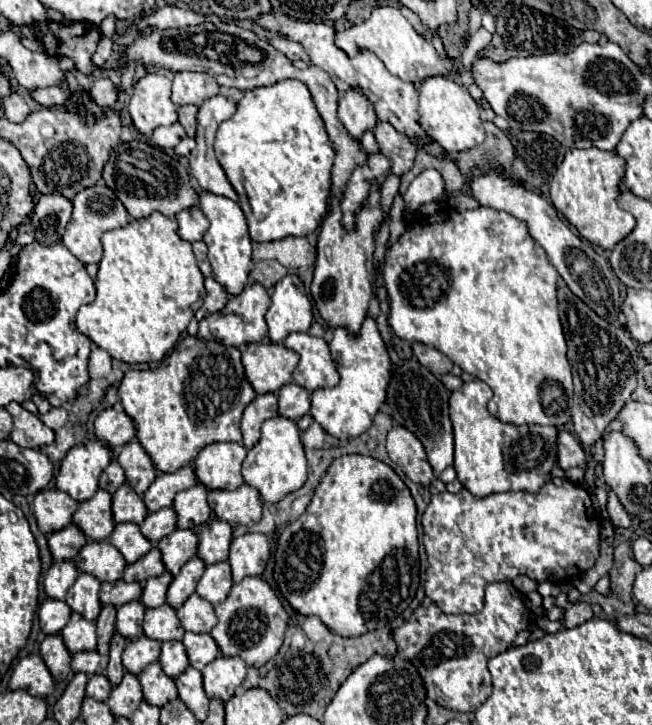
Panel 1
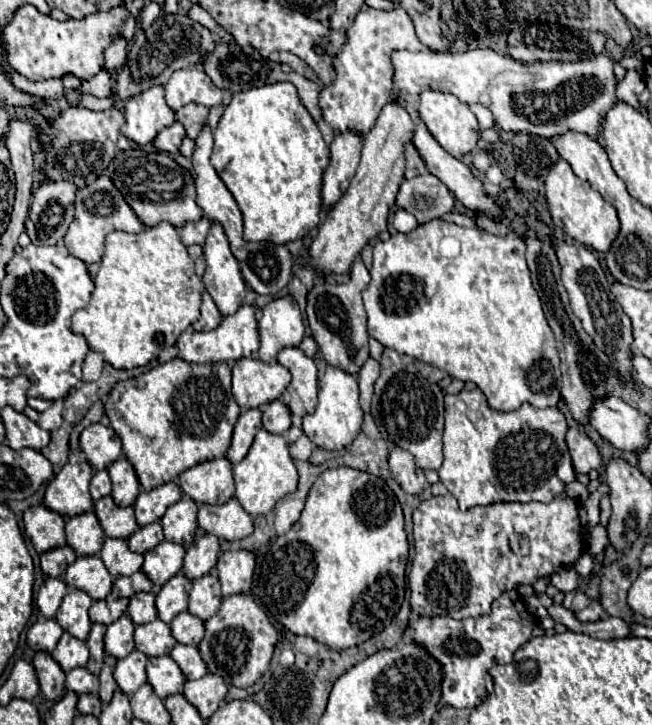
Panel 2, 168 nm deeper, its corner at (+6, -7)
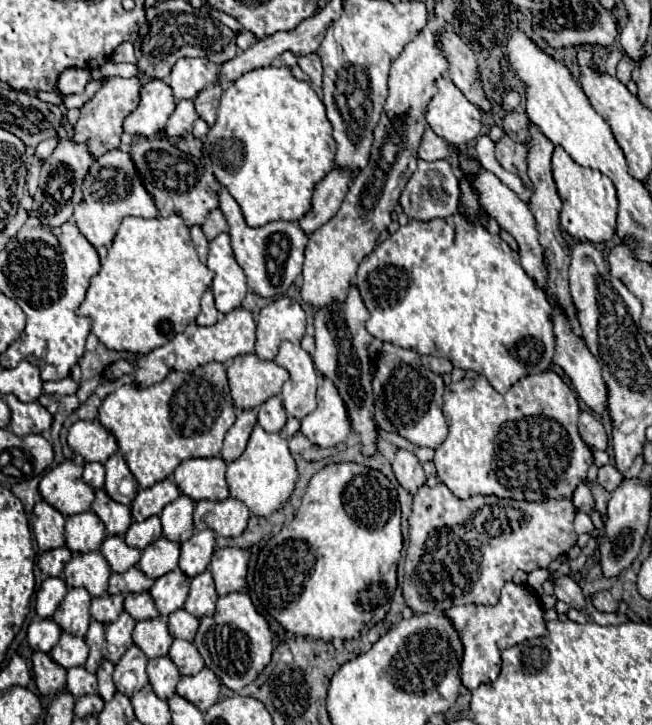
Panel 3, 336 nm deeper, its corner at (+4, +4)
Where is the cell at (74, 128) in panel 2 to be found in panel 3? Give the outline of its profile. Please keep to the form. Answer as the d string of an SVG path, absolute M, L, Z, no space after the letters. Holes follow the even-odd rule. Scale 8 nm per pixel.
M119 76L109 78L97 90L97 94L81 106L81 114L79 114L79 120L75 124L75 132L73 132L71 140L75 144L85 142L89 146L89 152L91 152L93 158L101 158L105 152L119 148L119 138L121 138L121 132L123 132L123 128L121 128L123 120L139 104L139 88L141 88L141 82L137 78L119 78Z

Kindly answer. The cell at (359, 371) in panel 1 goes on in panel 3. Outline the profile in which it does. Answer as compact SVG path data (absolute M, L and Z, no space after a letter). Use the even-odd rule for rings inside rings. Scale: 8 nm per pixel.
M323 378L317 388L317 410L301 420L301 432L321 448L331 448L349 436L347 406L329 378Z

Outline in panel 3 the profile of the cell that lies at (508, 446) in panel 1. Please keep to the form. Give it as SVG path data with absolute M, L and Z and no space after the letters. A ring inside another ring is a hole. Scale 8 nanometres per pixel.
M543 372L543 376L527 376L523 378L519 384L515 384L507 394L499 394L491 388L491 384L487 382L485 376L477 376L473 380L467 380L463 378L461 382L451 382L449 386L445 386L445 404L443 404L443 416L447 420L447 426L449 426L449 436L447 440L435 450L435 466L437 466L437 474L441 478L441 482L447 484L447 488L451 488L451 492L465 500L465 498L471 498L471 496L477 496L477 494L483 494L483 496L499 496L499 498L513 498L513 500L531 500L531 502L537 502L537 500L547 500L547 498L571 498L575 486L579 482L583 482L587 478L587 470L589 470L589 464L593 462L593 454L591 450L587 448L587 444L583 444L579 432L577 432L577 418L579 418L579 404L577 404L577 396L573 390L569 390L569 386L555 374L555 372Z

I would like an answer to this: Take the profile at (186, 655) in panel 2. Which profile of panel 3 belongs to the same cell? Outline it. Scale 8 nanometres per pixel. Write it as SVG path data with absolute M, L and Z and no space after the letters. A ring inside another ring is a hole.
M177 638L169 648L169 658L175 662L179 672L187 674L187 676L191 676L195 672L201 672L205 668L199 650L195 648L193 642L187 642L187 640Z

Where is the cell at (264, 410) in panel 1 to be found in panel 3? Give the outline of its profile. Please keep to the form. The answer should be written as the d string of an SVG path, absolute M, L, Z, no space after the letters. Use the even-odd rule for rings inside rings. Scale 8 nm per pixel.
M241 410L237 414L235 424L229 428L229 432L225 436L225 444L223 444L223 450L221 450L223 460L231 462L231 460L235 460L243 454L255 424L257 424L257 412L255 410Z

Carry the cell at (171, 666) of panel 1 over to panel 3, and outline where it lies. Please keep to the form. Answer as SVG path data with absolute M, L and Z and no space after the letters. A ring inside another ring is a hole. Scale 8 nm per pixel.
M169 656L149 658L147 676L149 676L149 684L153 686L153 692L163 700L167 700L169 696L175 694L175 686L181 680L179 670L175 668L175 664Z

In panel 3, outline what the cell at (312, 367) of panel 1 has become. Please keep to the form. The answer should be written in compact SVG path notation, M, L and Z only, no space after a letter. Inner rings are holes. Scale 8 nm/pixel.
M283 342L279 346L279 354L275 358L279 366L283 366L291 378L289 384L283 386L283 406L287 416L303 418L317 408L315 390L317 390L317 370L311 356L299 346L291 342Z

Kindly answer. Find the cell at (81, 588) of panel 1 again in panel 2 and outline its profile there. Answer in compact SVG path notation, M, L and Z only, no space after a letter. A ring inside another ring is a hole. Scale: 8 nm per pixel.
M73 589L63 597L63 603L59 607L61 613L57 613L57 623L69 631L69 635L85 641L89 631L91 631L91 621L89 621L89 611L91 607L91 597L85 591Z

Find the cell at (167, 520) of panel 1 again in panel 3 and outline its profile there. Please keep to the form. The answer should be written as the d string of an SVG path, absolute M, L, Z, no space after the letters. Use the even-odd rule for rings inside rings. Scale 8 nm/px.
M151 516L143 522L133 522L125 534L125 542L133 548L139 548L143 550L147 544L159 540L159 536L163 536L163 530L161 530L161 520L159 516Z

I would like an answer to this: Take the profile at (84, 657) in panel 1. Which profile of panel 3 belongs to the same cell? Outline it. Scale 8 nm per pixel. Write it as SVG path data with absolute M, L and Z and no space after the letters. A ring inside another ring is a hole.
M75 666L67 670L67 690L79 698L85 694L95 694L97 692L97 676L87 672L83 666Z

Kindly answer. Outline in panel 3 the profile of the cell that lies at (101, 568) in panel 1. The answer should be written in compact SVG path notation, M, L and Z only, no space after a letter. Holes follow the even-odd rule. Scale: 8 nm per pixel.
M101 552L73 554L71 562L63 570L67 586L83 586L93 598L107 594L109 574L111 568Z

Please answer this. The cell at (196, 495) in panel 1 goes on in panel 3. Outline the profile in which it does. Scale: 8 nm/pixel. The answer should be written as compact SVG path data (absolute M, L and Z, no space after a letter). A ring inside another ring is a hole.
M181 494L177 500L169 502L163 508L163 534L169 540L181 544L193 536L193 508L195 502L185 494Z

